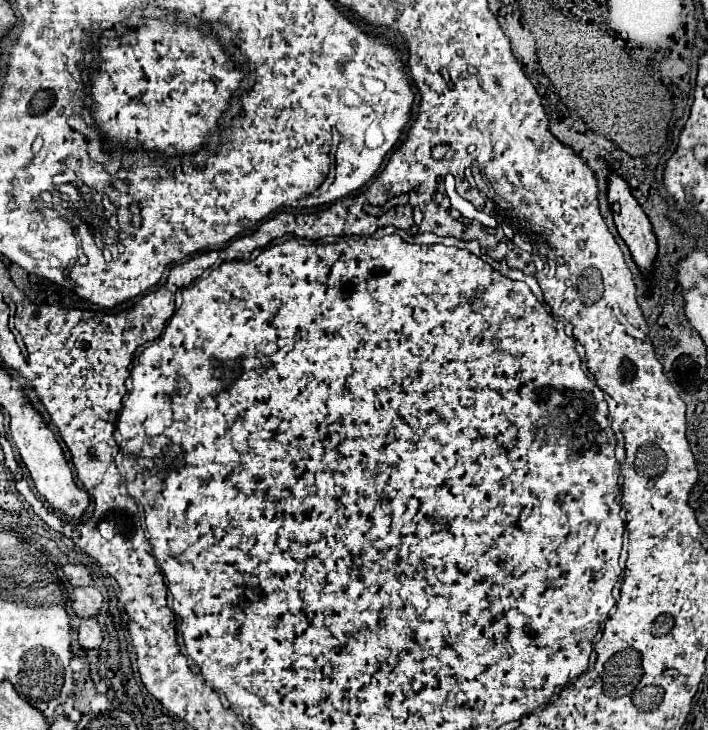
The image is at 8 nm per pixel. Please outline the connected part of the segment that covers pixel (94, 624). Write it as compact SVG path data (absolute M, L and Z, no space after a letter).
M83 619L79 625L79 643L83 649L99 649L103 643L103 631L97 619Z

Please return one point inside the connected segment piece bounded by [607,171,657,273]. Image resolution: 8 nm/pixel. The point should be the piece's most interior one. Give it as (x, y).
(631, 222)

